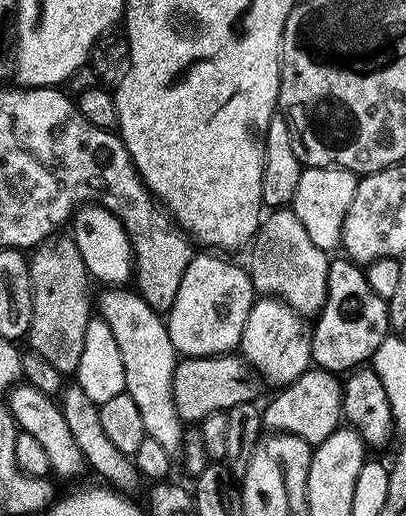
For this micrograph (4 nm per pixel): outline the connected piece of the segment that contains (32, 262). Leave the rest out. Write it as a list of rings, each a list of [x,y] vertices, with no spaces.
[[[69,236],[59,237],[44,241],[27,258],[28,289],[33,299],[27,343],[32,353],[47,360],[62,375],[69,376],[79,368],[79,356],[83,354],[83,344],[87,340],[89,294],[86,290],[91,279],[76,242]]]

